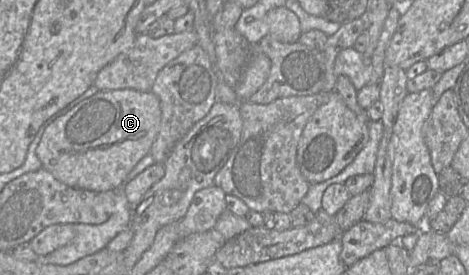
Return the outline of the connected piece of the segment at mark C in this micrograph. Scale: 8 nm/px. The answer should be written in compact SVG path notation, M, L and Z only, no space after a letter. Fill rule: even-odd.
M151 90L97 91L48 125L36 154L43 169L70 187L96 192L115 190L150 152L160 121L160 101Z

